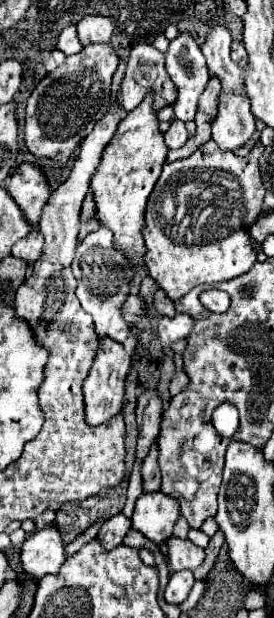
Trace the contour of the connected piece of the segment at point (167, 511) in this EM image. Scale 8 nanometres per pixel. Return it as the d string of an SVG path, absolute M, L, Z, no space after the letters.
M143 493L133 511L133 529L141 531L155 543L161 543L173 535L173 527L179 519L179 501L175 497L157 493Z

